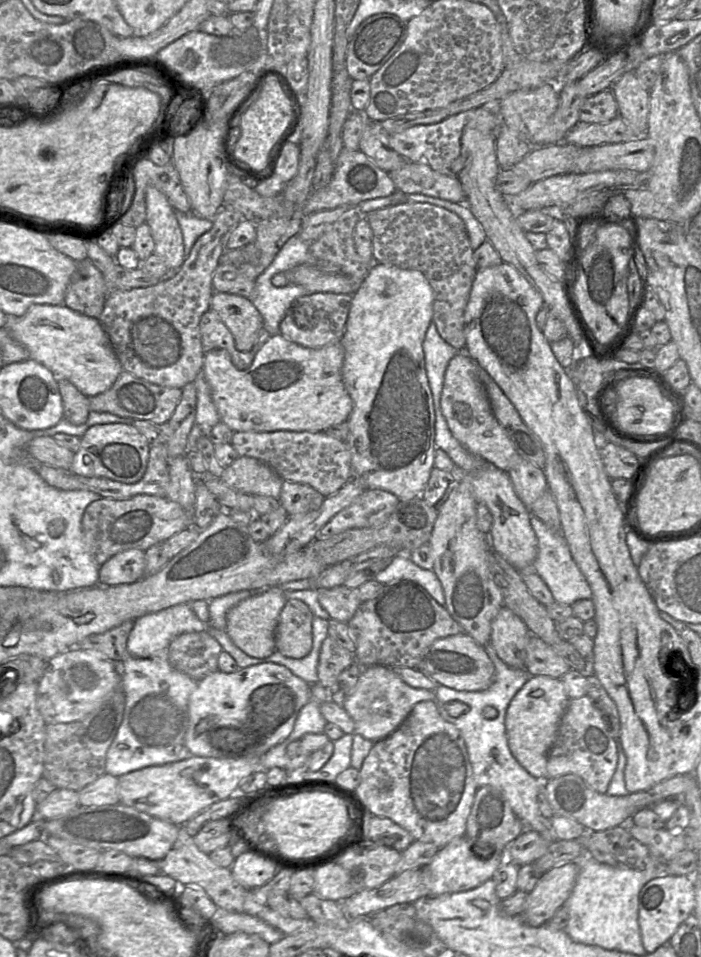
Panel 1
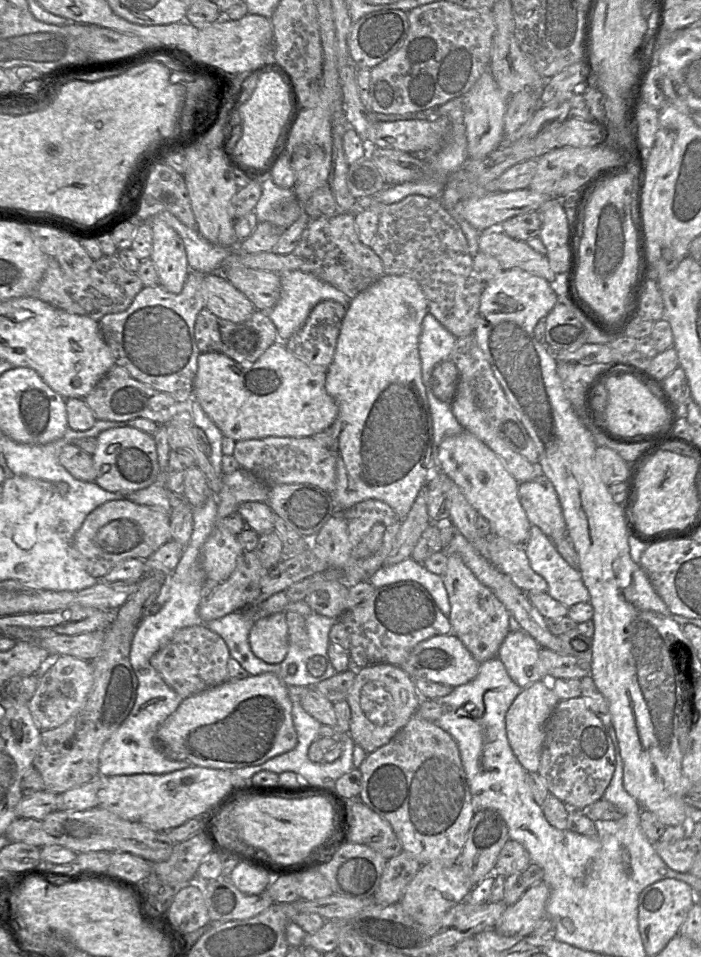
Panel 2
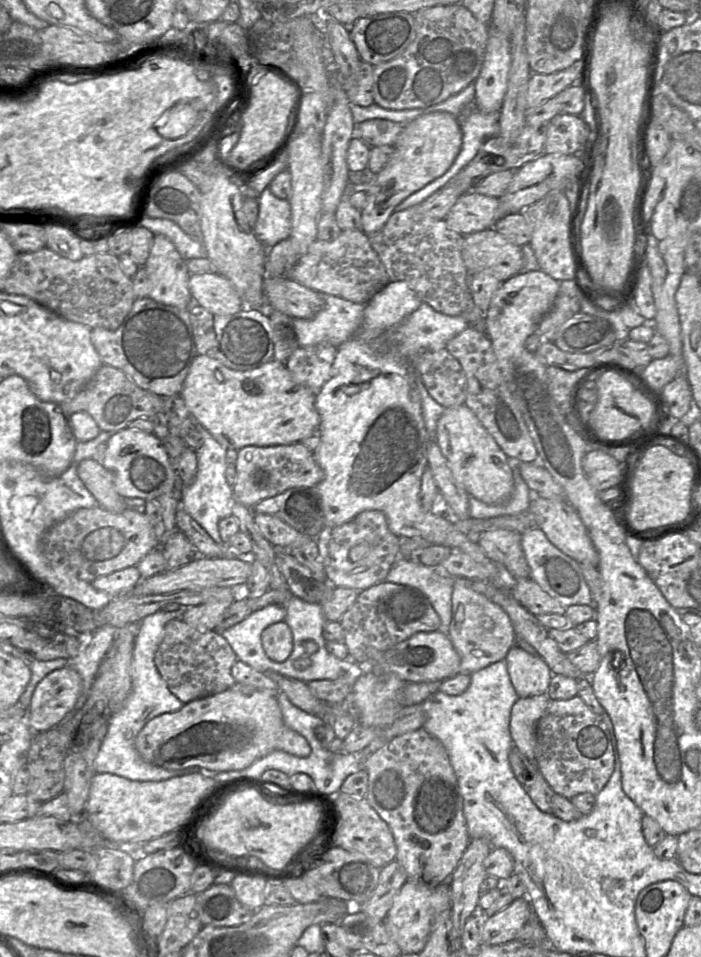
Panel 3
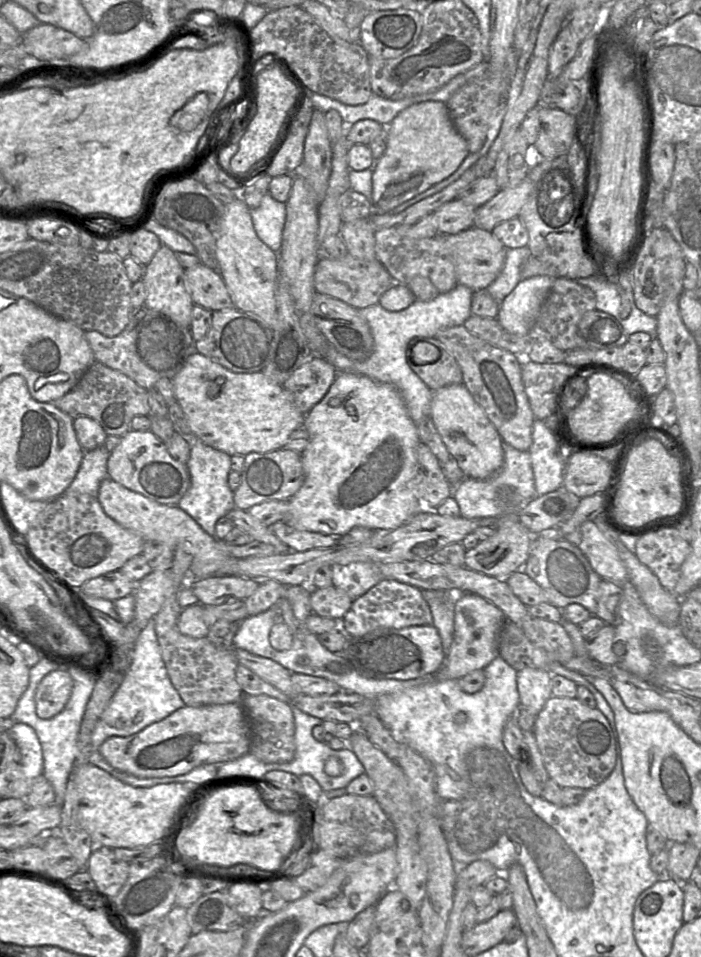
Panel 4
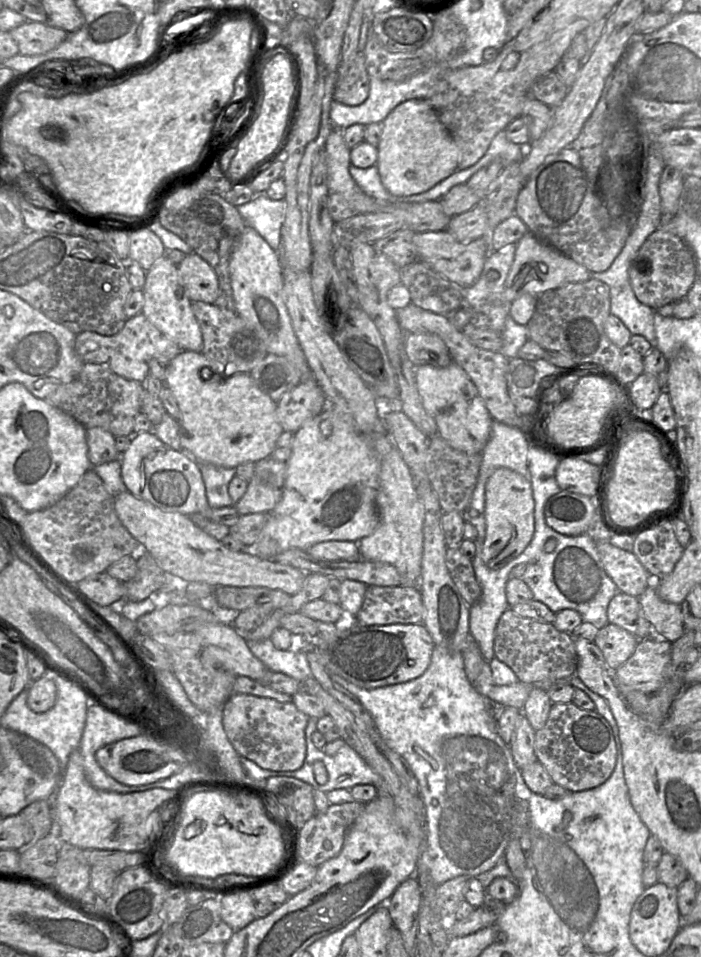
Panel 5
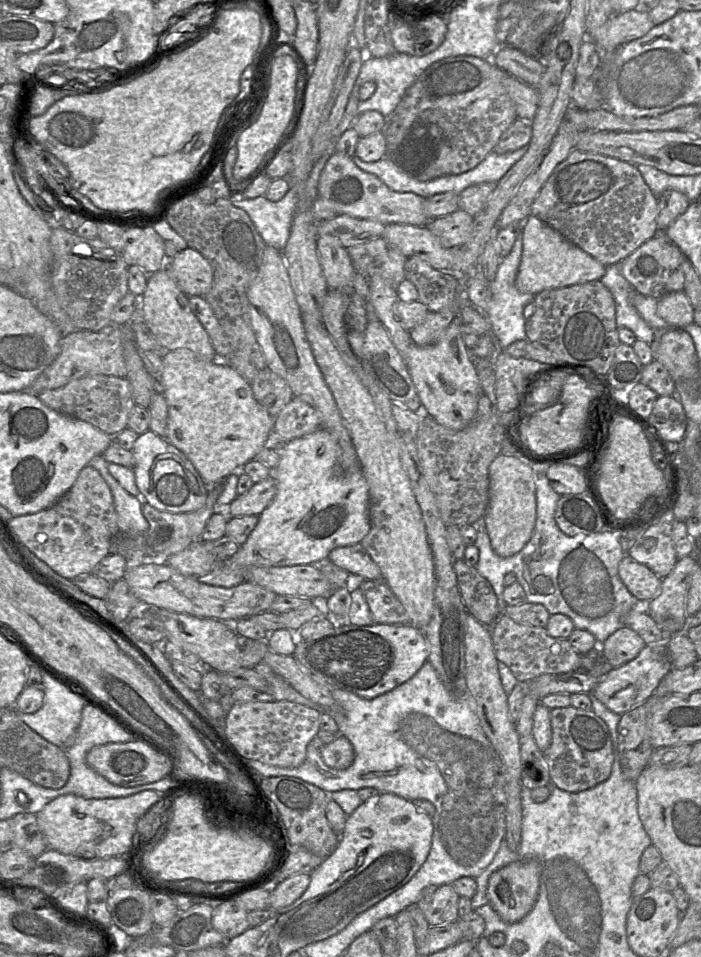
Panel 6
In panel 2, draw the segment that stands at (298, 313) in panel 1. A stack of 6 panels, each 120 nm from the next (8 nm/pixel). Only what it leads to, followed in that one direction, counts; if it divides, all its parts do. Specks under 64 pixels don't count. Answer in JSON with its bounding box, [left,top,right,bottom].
[286,301,346,370]

